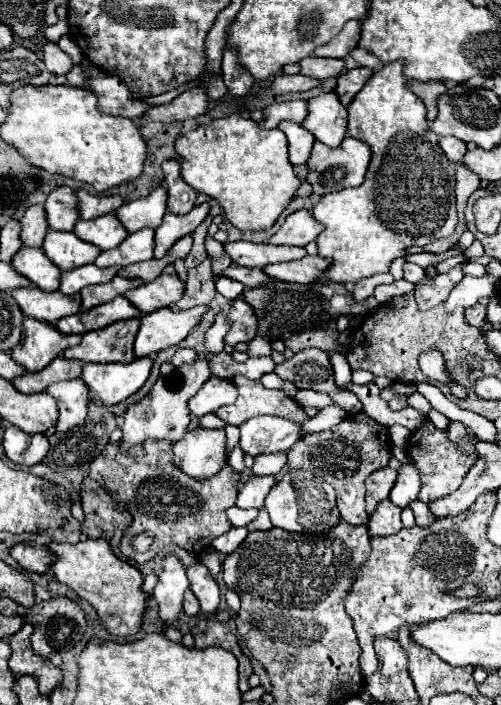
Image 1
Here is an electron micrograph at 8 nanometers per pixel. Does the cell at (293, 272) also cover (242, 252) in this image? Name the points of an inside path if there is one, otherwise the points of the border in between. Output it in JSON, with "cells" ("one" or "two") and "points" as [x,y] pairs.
{"cells":"two","points":[[261,267],[271,265],[272,263],[297,261],[298,259],[303,259],[307,255]]}

